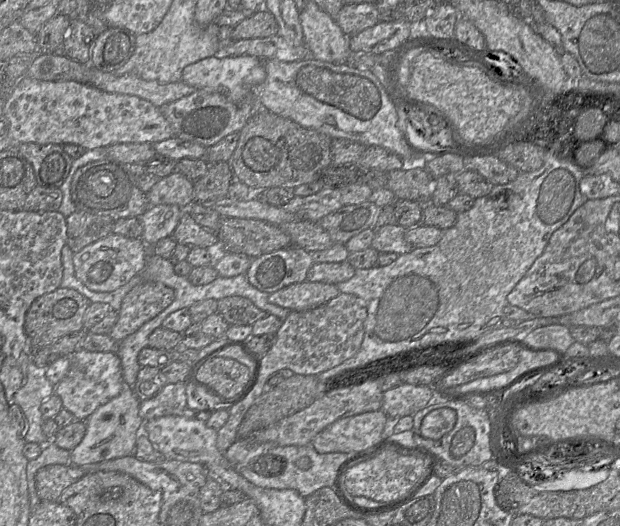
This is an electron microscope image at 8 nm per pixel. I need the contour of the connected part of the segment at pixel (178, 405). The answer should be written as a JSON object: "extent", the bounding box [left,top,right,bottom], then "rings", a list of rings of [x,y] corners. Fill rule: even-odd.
{"extent":[140,382,212,422],"rings":[[[185,382],[166,384],[158,394],[140,402],[140,415],[144,421],[177,415],[207,422],[212,413],[188,406]]]}

